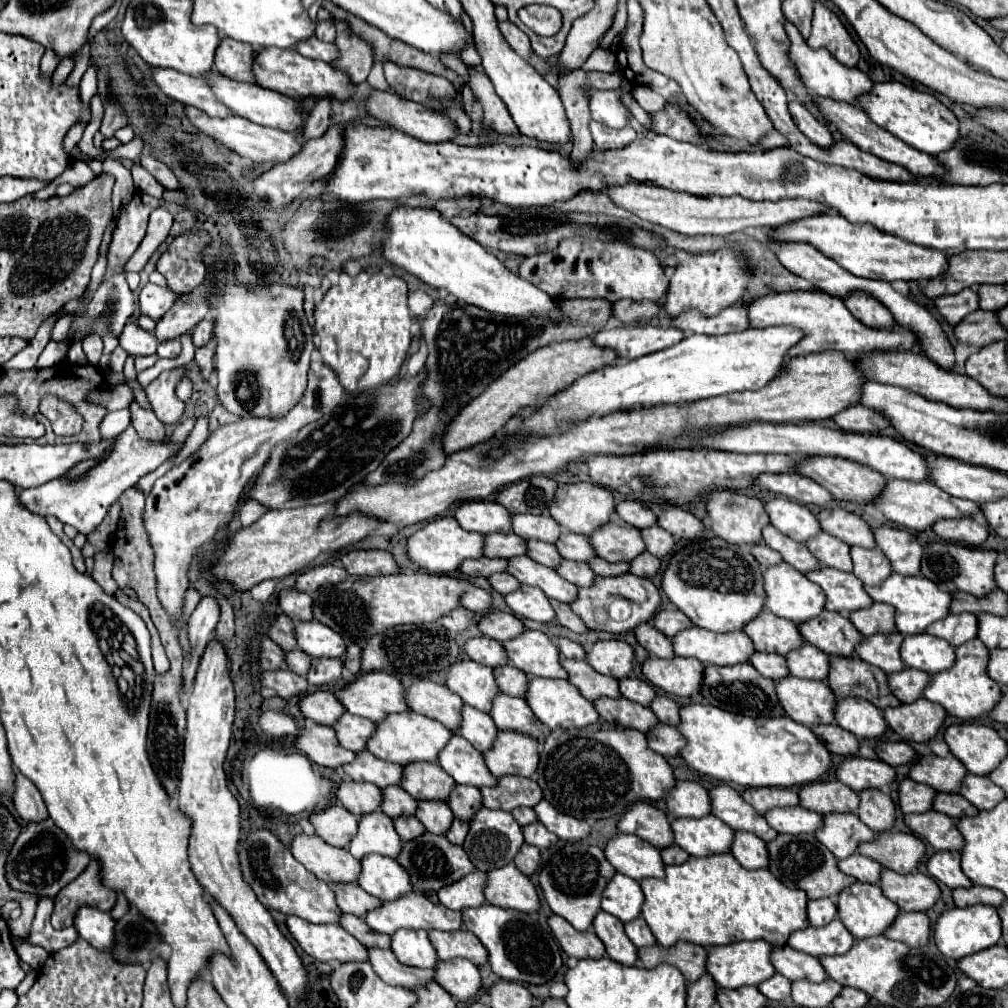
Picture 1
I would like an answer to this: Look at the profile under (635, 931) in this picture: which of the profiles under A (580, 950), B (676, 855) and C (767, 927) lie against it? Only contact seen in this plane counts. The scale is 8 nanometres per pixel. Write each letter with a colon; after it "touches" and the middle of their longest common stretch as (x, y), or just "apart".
A: apart
B: apart
C: touches (649, 928)

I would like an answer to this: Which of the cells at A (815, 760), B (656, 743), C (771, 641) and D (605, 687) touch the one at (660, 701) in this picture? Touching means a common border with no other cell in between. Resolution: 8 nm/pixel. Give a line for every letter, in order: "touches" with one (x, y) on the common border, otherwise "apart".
A: touches (679, 716)
B: touches (667, 724)
C: apart
D: apart

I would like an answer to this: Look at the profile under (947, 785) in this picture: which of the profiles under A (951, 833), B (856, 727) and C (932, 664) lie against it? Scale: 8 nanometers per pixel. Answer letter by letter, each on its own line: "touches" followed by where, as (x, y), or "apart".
A: apart
B: apart
C: apart

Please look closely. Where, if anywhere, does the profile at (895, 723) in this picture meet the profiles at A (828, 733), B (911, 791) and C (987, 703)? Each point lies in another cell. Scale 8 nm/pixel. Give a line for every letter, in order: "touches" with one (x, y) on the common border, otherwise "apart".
A: apart
B: apart
C: touches (935, 702)

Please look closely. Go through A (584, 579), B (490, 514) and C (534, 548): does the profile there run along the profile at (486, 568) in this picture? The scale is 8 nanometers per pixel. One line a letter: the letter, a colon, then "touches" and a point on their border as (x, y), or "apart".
A: apart
B: apart
C: apart

